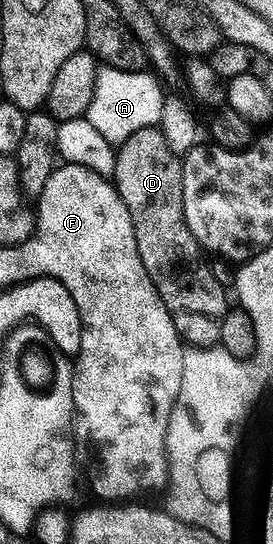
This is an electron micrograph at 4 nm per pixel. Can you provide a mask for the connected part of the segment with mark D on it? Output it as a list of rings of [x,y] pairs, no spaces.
[[[159,127],[140,129],[130,135],[116,148],[116,165],[111,179],[116,193],[130,214],[130,222],[136,239],[136,249],[142,260],[142,266],[160,301],[172,315],[172,324],[185,345],[196,350],[208,350],[220,343],[220,331],[223,318],[230,311],[228,300],[224,297],[225,289],[212,279],[207,271],[200,269],[202,249],[197,244],[194,234],[186,226],[184,207],[182,206],[182,170],[181,157],[170,150],[166,138]]]

